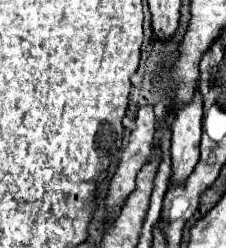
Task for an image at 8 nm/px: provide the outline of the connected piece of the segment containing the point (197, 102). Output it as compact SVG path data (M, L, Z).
M195 90L189 104L177 110L171 130L171 158L173 158L173 178L171 182L183 184L187 174L193 172L199 162L199 140L201 140L201 122L203 122L203 96Z

